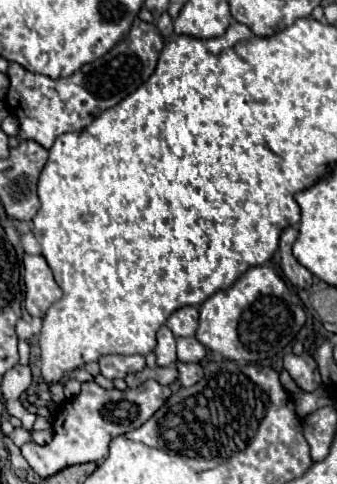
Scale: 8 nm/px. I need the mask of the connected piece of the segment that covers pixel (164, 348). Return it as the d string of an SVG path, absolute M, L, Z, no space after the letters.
M162 325L158 331L158 345L156 345L154 353L156 353L156 363L160 367L176 363L176 337L172 335L172 331L166 325Z

